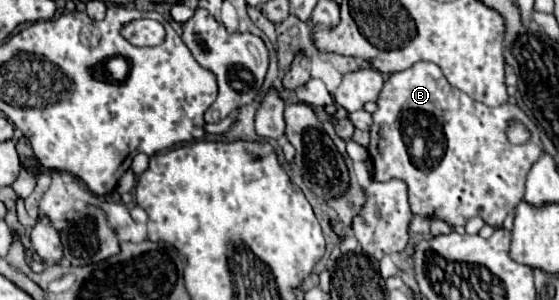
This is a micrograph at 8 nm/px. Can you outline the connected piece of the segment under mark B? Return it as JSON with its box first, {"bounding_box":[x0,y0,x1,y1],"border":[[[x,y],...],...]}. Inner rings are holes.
{"bounding_box":[367,63,543,227],"border":[[[415,63],[413,67],[393,73],[377,99],[377,111],[373,113],[371,125],[371,143],[367,147],[369,157],[375,165],[375,181],[391,181],[401,179],[407,185],[409,207],[415,215],[441,219],[455,225],[465,225],[469,217],[481,217],[491,227],[501,227],[507,213],[515,209],[515,205],[525,195],[525,177],[531,165],[543,153],[543,145],[539,139],[539,129],[535,121],[521,111],[515,103],[503,103],[499,107],[487,107],[479,101],[473,101],[463,91],[449,85],[445,75],[435,63]],[[511,119],[521,119],[531,129],[531,141],[525,145],[511,145],[505,137],[507,123]],[[415,139],[423,139],[425,151],[423,155],[413,153]]]}

